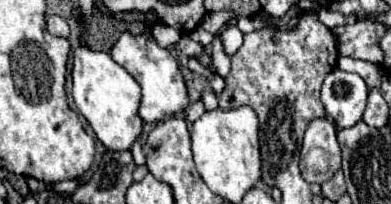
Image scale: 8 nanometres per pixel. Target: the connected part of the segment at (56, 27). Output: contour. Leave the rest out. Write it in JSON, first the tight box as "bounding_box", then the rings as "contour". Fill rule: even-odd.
{"bounding_box":[47,17,69,37],"contour":[[[47,17],[47,31],[55,37],[67,37],[69,35],[69,25],[61,17]]]}

